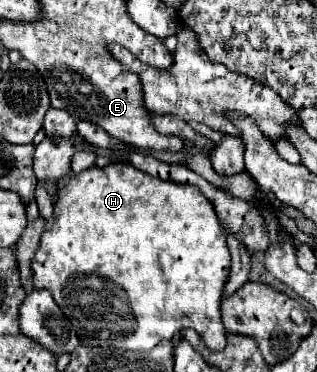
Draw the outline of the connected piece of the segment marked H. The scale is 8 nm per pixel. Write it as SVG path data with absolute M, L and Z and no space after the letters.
M107 163L103 167L91 167L81 171L79 175L71 175L69 181L65 183L65 187L59 189L57 193L57 201L55 201L55 209L53 209L53 217L47 221L47 227L43 231L41 237L41 247L37 249L33 261L31 261L31 271L33 271L33 283L35 287L45 287L51 291L53 299L57 301L57 305L61 307L61 311L69 317L71 325L75 327L81 345L87 347L107 347L105 341L111 339L109 347L131 347L137 351L149 351L151 347L155 347L159 341L163 339L173 339L181 329L191 327L195 329L201 339L205 341L205 345L211 351L223 351L225 347L225 327L221 321L221 297L223 297L223 289L227 283L227 275L231 269L231 253L227 247L227 237L225 237L225 229L217 219L217 213L213 209L213 203L193 185L183 185L183 183L175 183L175 181L163 181L157 179L149 173L143 173L139 169L135 169L131 163Z

